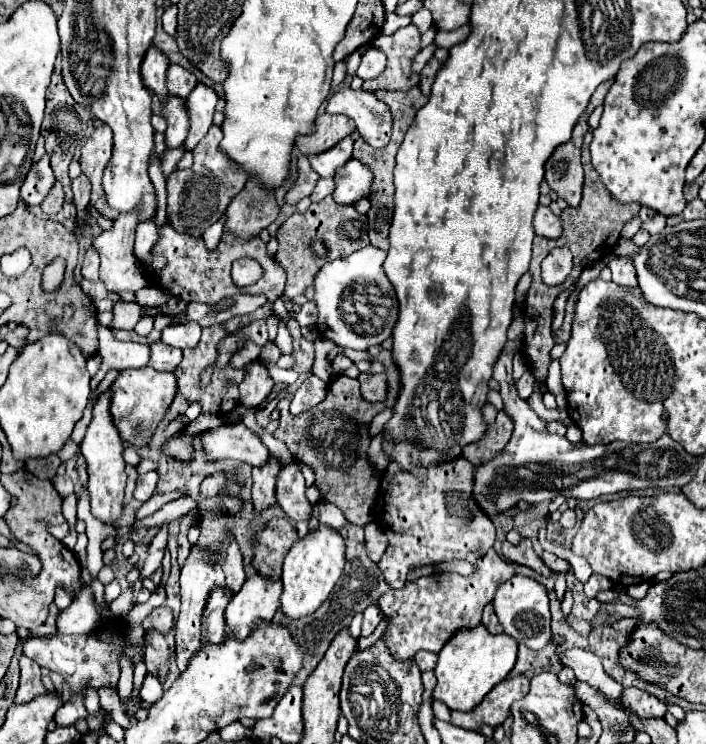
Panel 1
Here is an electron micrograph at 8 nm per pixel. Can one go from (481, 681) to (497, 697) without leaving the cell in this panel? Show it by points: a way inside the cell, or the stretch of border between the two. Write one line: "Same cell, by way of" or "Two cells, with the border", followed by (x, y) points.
Two cells, with the border (451, 711), (470, 712), (470, 710), (473, 710), (482, 702), (484, 696), (496, 684), (503, 682), (507, 678)

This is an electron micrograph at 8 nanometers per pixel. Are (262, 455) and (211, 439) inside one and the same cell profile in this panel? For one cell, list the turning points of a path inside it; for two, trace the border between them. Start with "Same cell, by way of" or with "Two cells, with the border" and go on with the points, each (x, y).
Same cell, by way of (254, 455)

